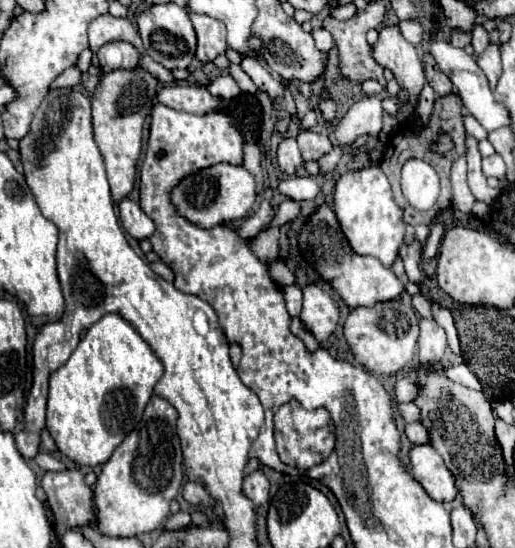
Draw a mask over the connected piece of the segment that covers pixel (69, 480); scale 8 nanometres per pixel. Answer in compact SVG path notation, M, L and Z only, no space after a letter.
M61 470L61 472L47 472L41 480L41 486L47 494L47 504L55 514L57 524L61 526L83 526L93 522L93 490L85 484L84 475L75 470Z

